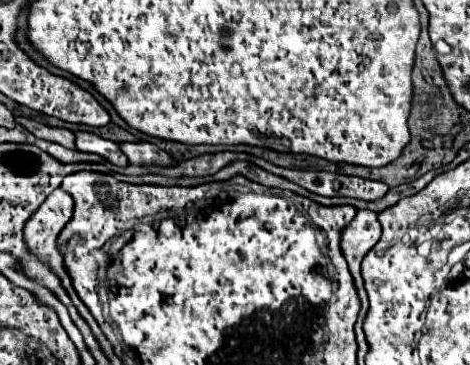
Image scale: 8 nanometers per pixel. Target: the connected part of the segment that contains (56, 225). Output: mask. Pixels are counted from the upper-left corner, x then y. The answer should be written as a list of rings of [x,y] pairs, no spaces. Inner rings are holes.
[[[57,188],[29,218],[29,224],[25,224],[25,242],[29,244],[29,250],[51,266],[51,270],[59,276],[67,292],[75,292],[75,288],[57,248],[57,238],[71,218],[73,198],[61,188]]]

